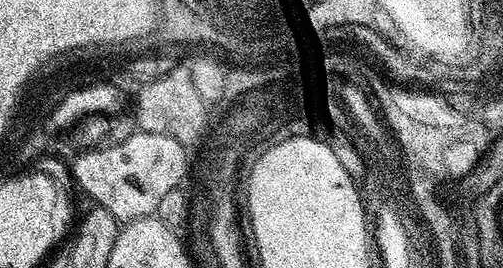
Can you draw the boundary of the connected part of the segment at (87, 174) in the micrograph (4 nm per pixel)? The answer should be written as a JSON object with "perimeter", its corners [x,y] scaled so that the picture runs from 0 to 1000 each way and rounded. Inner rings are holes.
{"perimeter":[[[320,485],[266,493],[262,511],[213,552],[183,556],[149,578],[143,597],[143,672],[157,687],[187,743],[193,772],[215,784],[239,828],[286,821],[304,810],[322,757],[346,716],[340,690],[354,672],[366,631],[366,560],[370,545],[350,515],[326,500]]]}

